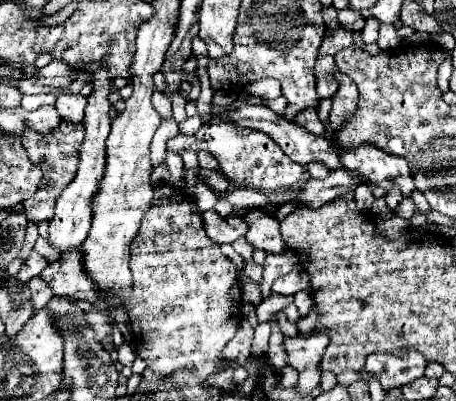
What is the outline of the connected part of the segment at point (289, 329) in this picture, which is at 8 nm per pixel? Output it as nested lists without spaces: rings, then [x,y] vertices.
[[[282,311],[276,317],[278,317],[278,327],[282,329],[284,337],[296,337],[298,335],[298,327],[294,323],[290,323]]]

